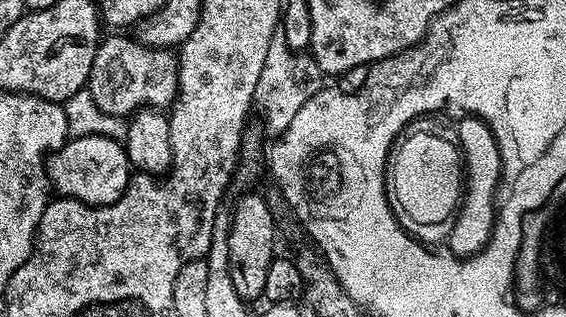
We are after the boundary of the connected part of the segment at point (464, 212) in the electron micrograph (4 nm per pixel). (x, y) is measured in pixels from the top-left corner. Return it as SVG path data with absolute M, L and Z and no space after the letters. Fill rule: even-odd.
M462 116L455 126L456 140L463 155L464 191L463 201L454 221L453 231L447 240L447 247L452 256L469 257L487 245L495 225L495 204L497 201L499 180L502 177L500 149L496 145L492 129L479 117Z

